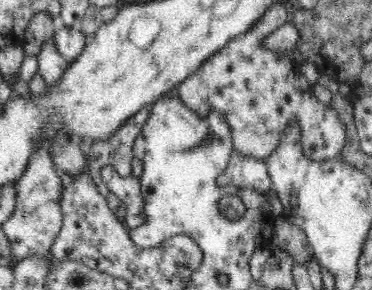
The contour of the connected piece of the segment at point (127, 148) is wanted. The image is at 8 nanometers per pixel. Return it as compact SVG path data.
M152 104L144 105L144 108L136 113L133 117L130 117L121 127L120 129L116 129L116 133L110 137L110 139L106 139L106 141L94 141L92 148L90 149L89 155L86 156L88 166L87 171L91 175L91 178L95 182L99 193L106 198L108 202L108 207L114 212L114 215L119 218L121 221L126 215L126 208L124 202L116 196L111 190L108 190L106 183L102 180L101 169L105 165L114 166L114 170L121 177L128 177L132 175L132 161L134 158L134 152L132 152L132 145L134 145L136 141L136 137L142 133L142 128L144 125L147 125L148 119L150 118Z

